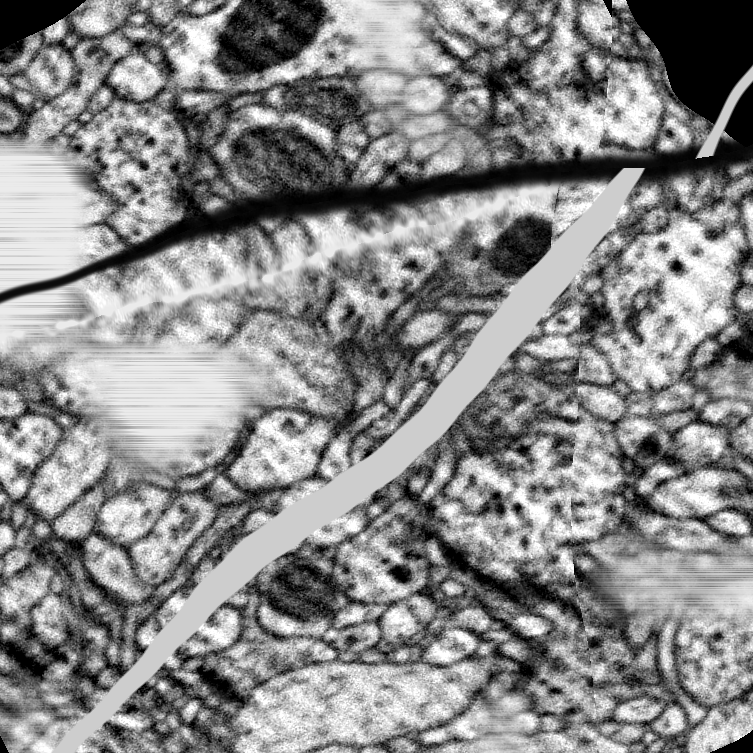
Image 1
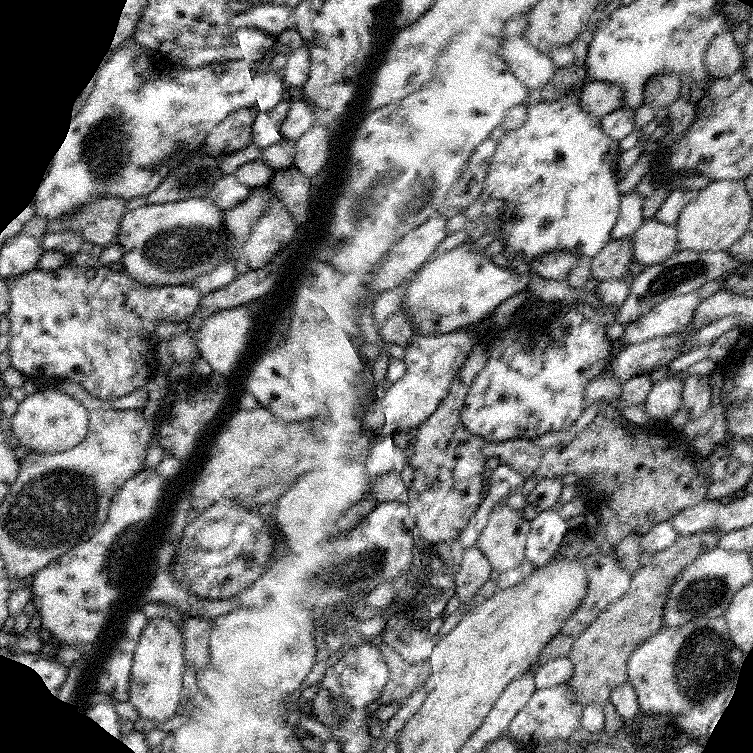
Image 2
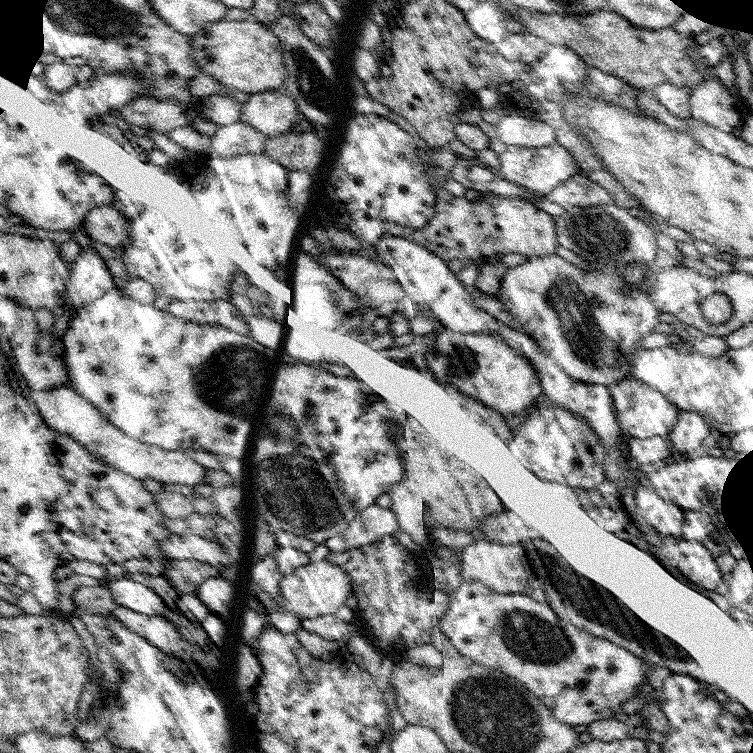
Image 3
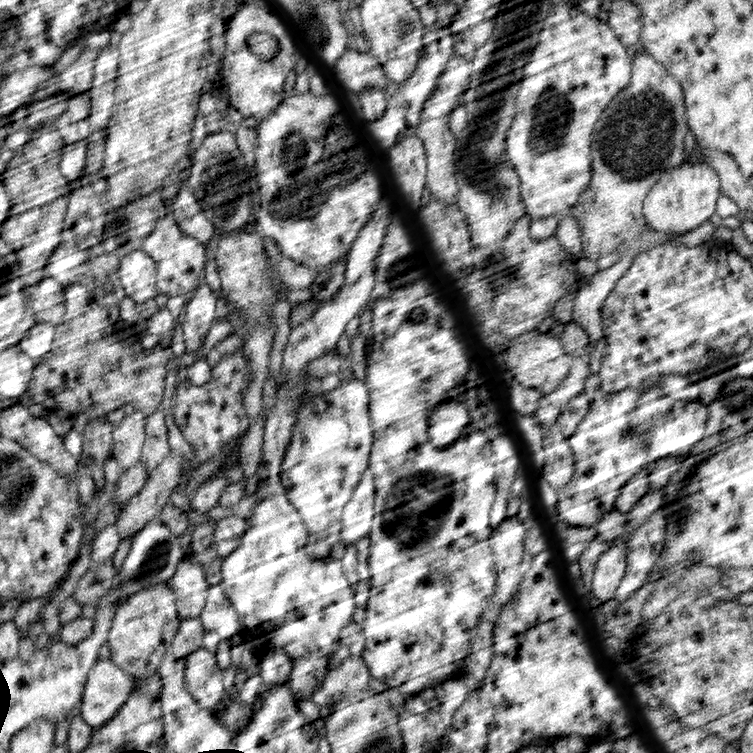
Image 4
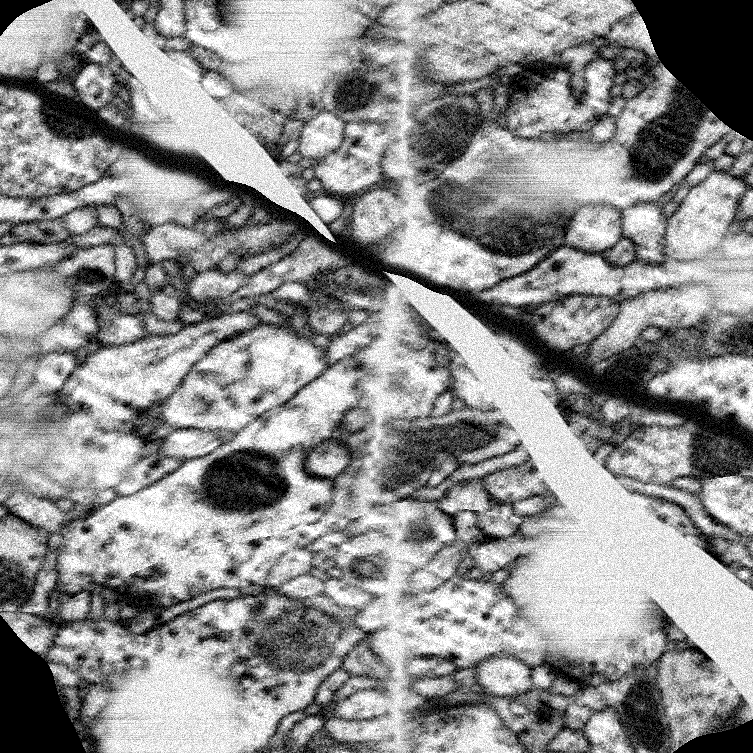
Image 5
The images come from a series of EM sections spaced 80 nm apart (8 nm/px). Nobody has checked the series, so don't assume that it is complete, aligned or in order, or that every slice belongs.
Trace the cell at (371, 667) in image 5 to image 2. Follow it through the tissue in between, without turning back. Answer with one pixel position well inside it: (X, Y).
(291, 185)

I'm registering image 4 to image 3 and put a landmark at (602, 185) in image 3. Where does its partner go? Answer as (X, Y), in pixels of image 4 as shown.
(176, 199)

